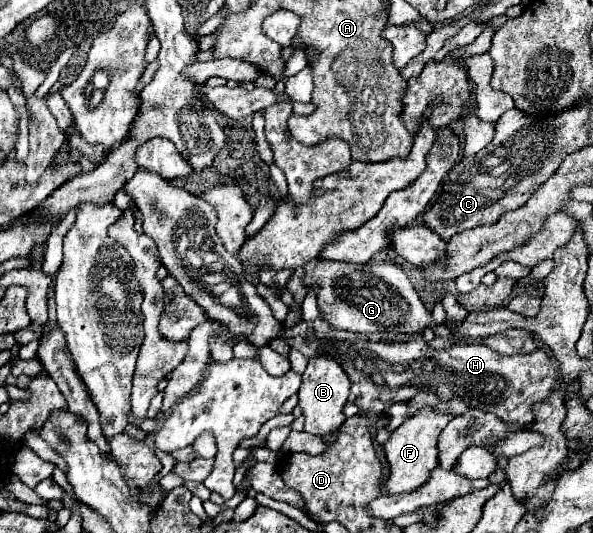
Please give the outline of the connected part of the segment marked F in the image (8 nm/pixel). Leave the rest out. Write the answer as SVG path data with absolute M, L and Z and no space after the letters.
M421 407L403 425L393 431L389 441L385 443L385 457L391 467L391 475L385 483L387 493L403 493L413 491L429 479L429 471L437 467L437 437L441 435L443 427L453 419L451 413L437 413L435 407Z

